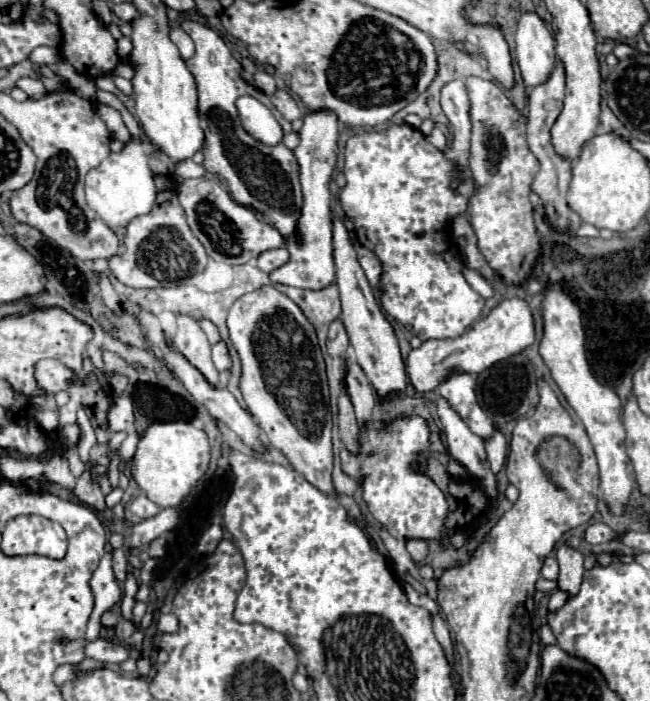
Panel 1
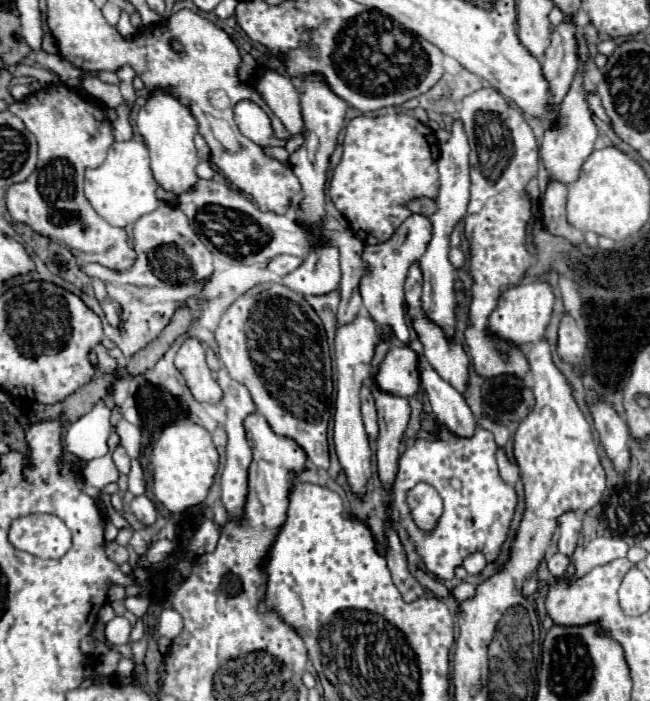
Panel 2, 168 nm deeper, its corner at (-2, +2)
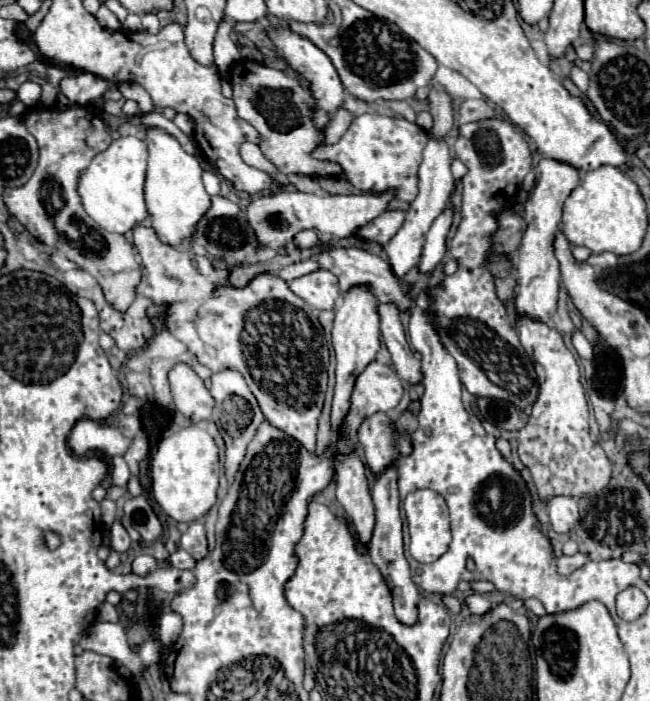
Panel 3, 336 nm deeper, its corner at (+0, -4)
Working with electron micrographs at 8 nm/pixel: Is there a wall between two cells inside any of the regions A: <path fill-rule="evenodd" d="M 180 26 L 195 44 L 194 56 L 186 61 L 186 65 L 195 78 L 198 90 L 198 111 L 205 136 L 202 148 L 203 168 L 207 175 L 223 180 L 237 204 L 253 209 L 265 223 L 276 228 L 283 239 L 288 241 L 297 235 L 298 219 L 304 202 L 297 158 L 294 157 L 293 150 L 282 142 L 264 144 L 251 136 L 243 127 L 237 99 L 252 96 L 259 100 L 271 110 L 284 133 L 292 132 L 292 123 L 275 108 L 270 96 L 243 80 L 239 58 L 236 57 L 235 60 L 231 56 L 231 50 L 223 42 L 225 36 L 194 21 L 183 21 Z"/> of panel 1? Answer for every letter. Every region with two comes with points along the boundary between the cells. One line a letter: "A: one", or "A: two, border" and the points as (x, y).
A: one

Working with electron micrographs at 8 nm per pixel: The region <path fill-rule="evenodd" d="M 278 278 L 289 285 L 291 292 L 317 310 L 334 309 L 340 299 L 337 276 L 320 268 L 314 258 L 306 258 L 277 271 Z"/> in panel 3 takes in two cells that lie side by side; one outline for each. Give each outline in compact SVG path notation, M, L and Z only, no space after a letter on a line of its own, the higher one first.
M306 258L306 260L301 260L300 262L281 268L281 270L277 271L277 276L286 283L289 283L291 280L305 276L305 274L314 272L319 268L320 266L318 266L318 263L314 260L314 258Z
M319 268L288 285L291 292L320 311L334 309L340 299L338 278L327 269Z

